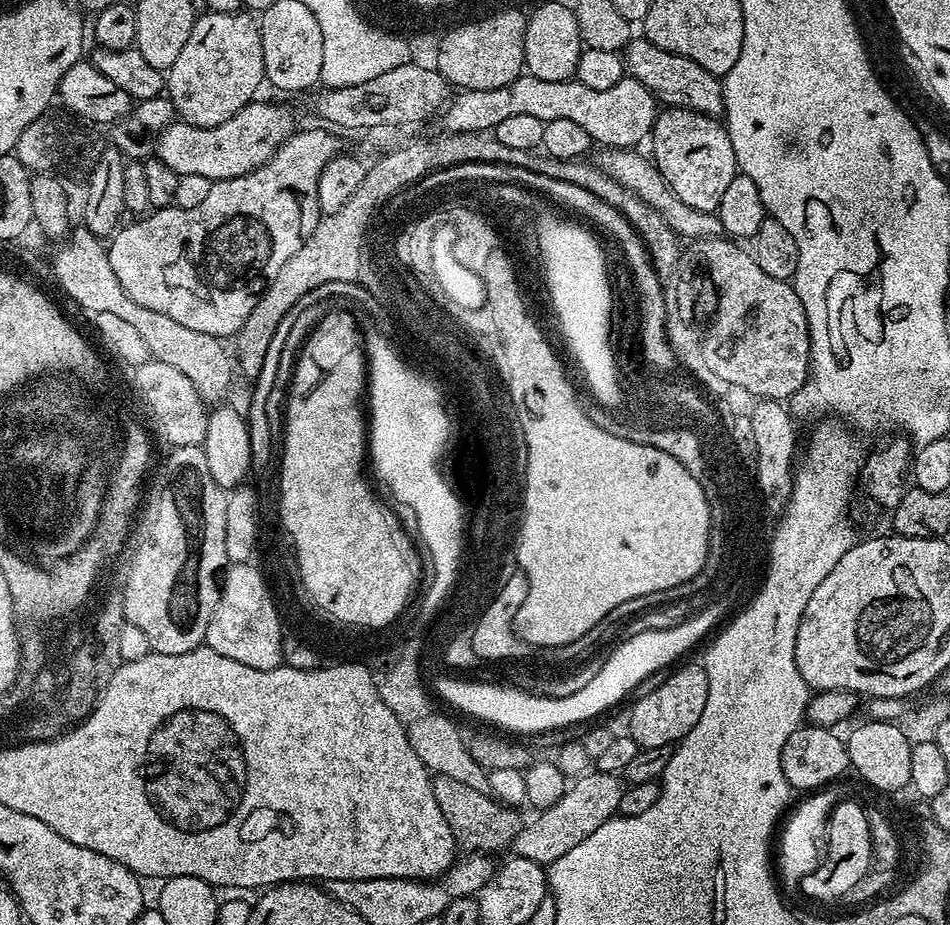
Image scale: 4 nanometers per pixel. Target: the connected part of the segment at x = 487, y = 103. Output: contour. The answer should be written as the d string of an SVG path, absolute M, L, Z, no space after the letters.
M521 74L517 80L494 90L460 90L449 99L443 109L445 129L448 132L483 132L494 130L498 122L510 118L510 114L531 114L545 122L554 118L566 118L582 126L597 145L605 149L635 149L640 139L647 137L658 115L658 101L642 82L630 75L614 82L610 90L590 90L578 79L546 82Z

